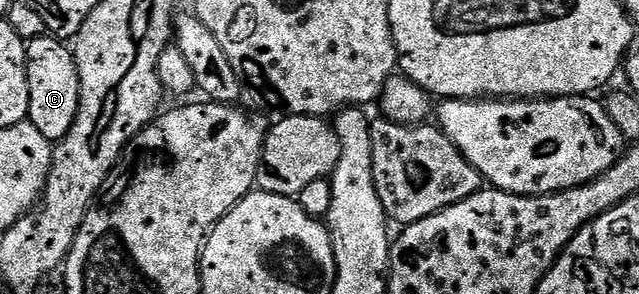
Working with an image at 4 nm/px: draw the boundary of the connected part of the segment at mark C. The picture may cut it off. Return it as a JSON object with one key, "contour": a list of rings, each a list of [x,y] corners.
{"contour":[[[54,35],[30,38],[27,41],[29,71],[29,120],[47,141],[58,143],[73,127],[79,110],[79,72],[75,54]]]}

